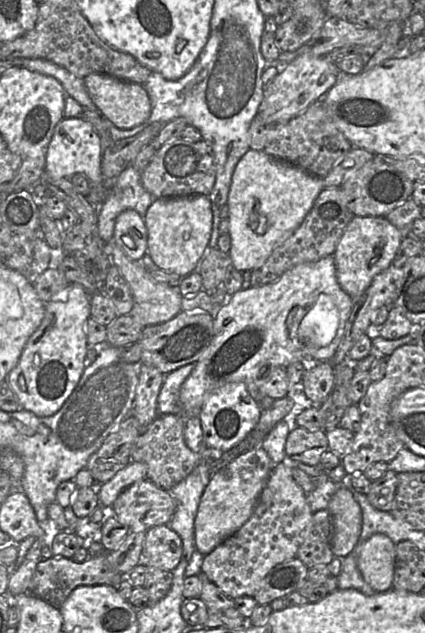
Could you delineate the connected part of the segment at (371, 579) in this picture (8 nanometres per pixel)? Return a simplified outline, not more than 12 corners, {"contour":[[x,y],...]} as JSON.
{"contour":[[376,533],[356,549],[364,580],[392,588],[395,544]]}

